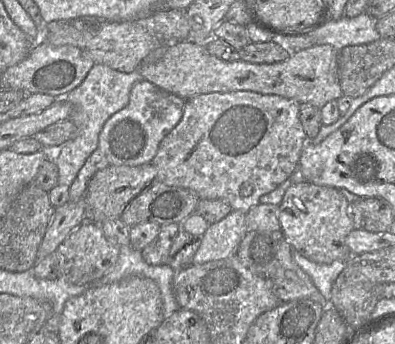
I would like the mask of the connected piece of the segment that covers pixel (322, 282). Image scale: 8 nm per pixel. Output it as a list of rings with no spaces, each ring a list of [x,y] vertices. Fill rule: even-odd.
[[[292,249],[292,257],[297,265],[306,272],[326,301],[330,303],[333,283],[345,267],[346,261],[335,260],[329,264],[312,262]]]

